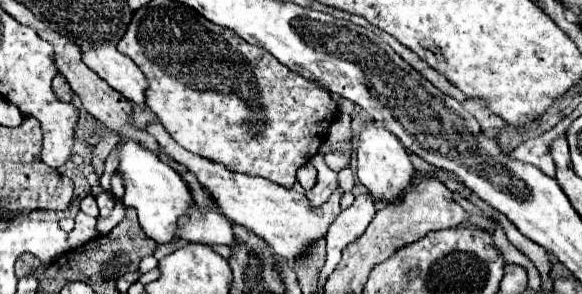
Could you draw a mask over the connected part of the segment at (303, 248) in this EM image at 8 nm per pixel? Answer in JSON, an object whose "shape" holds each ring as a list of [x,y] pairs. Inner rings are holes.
{"shape":[[[161,123],[149,125],[147,131],[159,141],[161,149],[169,157],[173,157],[177,163],[189,167],[197,175],[197,179],[201,181],[201,185],[211,193],[211,197],[217,201],[221,213],[231,223],[243,225],[249,231],[253,231],[255,235],[259,235],[261,239],[265,239],[269,243],[269,247],[273,249],[273,253],[279,255],[279,257],[283,257],[283,259],[287,259],[287,261],[305,259],[307,253],[309,253],[309,249],[321,237],[327,235],[329,225],[341,213],[341,209],[339,209],[341,195],[347,193],[347,191],[351,191],[351,187],[353,187],[353,173],[347,167],[347,169],[339,171],[339,175],[337,175],[339,191],[335,191],[323,207],[319,207],[317,211],[309,211],[309,201],[305,199],[305,195],[301,195],[301,193],[297,193],[293,189],[285,189],[285,187],[279,187],[275,183],[269,183],[267,179],[261,179],[261,177],[249,177],[249,175],[227,171],[225,167],[221,167],[217,163],[211,163],[211,161],[207,161],[207,159],[203,159],[199,155],[193,155],[187,149],[183,149],[181,145],[177,145],[171,139],[171,135],[163,129]]]}

